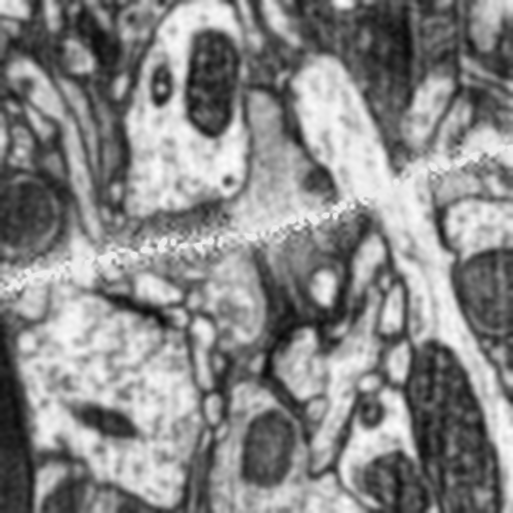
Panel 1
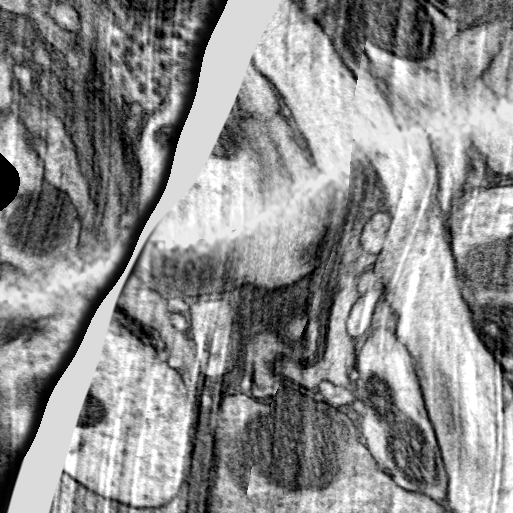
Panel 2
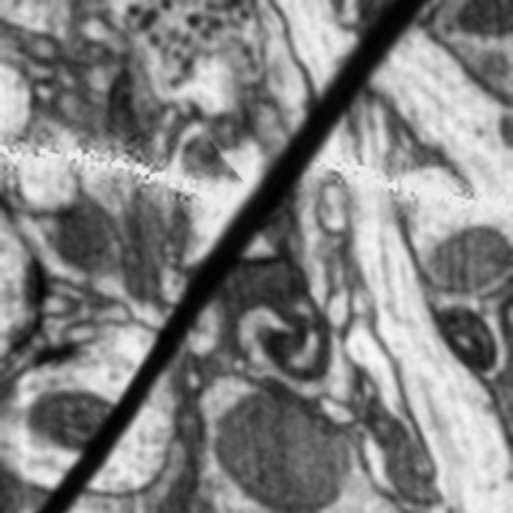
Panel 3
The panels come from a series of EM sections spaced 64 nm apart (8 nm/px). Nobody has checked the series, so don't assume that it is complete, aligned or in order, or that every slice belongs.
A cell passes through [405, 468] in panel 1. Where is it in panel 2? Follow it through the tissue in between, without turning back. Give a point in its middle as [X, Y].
[398, 431]

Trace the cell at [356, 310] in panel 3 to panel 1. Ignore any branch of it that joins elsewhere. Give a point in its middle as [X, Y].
[397, 360]

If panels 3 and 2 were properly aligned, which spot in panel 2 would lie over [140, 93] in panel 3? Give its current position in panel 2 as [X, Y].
[108, 90]

